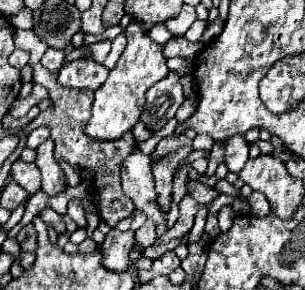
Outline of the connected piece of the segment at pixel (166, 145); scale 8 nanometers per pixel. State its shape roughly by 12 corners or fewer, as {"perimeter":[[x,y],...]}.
{"perimeter":[[171,134],[156,146],[153,155],[161,158],[180,148],[191,146],[185,135]]}

